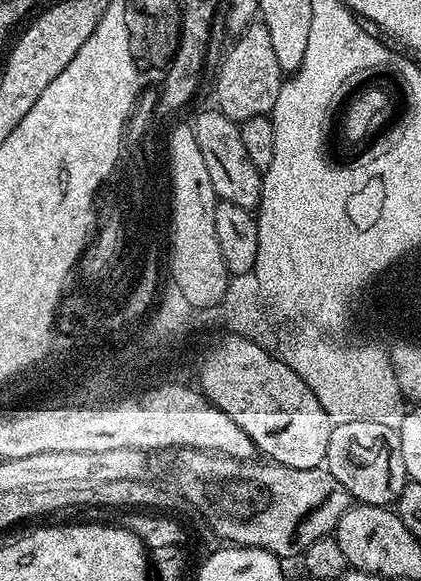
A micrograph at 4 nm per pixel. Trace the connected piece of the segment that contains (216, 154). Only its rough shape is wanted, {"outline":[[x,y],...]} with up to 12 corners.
{"outline":[[210,107],[191,121],[218,198],[256,210],[262,170],[241,126]]}

